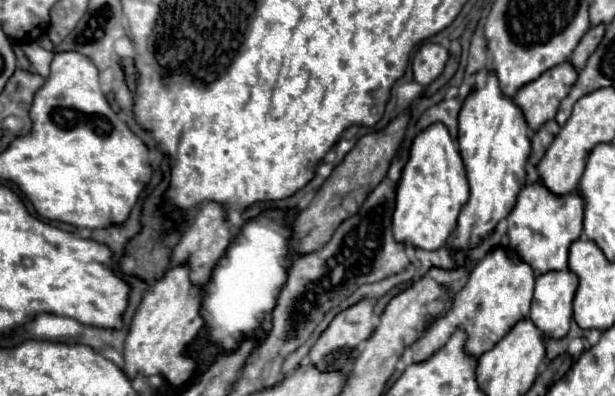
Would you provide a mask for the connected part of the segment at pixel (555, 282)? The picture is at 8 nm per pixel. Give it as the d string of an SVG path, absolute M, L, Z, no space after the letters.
M569 269L547 271L535 281L535 297L529 317L551 337L565 337L573 315L577 275Z

